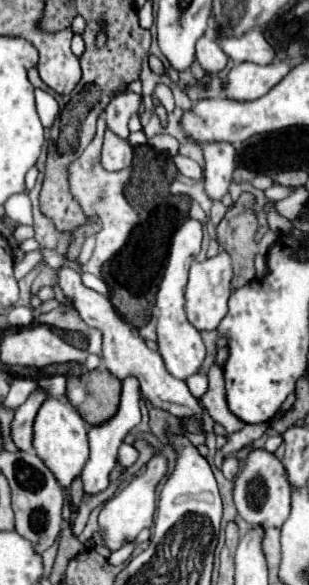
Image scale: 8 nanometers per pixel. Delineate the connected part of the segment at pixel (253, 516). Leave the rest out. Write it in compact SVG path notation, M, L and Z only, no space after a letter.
M253 449L243 463L245 467L241 475L235 479L233 489L239 515L255 527L259 525L263 529L267 527L279 529L289 517L289 501L291 501L291 487L287 485L287 473L283 473L281 461L273 453L267 453L265 449Z

